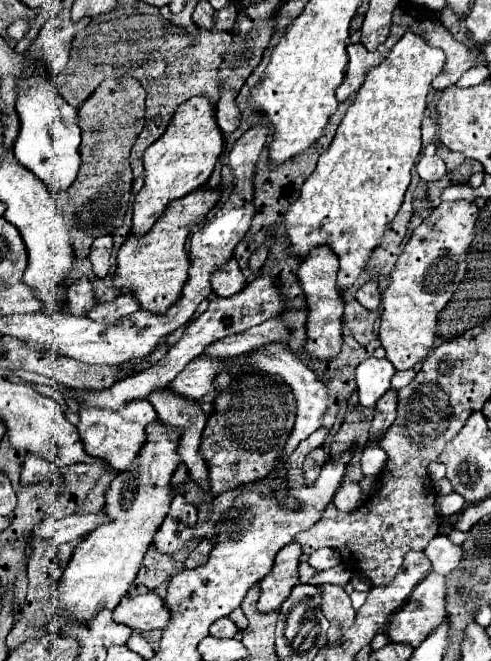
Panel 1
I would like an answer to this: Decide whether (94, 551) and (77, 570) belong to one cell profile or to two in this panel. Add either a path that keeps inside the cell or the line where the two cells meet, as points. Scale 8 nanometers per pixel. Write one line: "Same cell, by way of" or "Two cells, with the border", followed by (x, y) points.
Same cell, by way of (83, 563)

